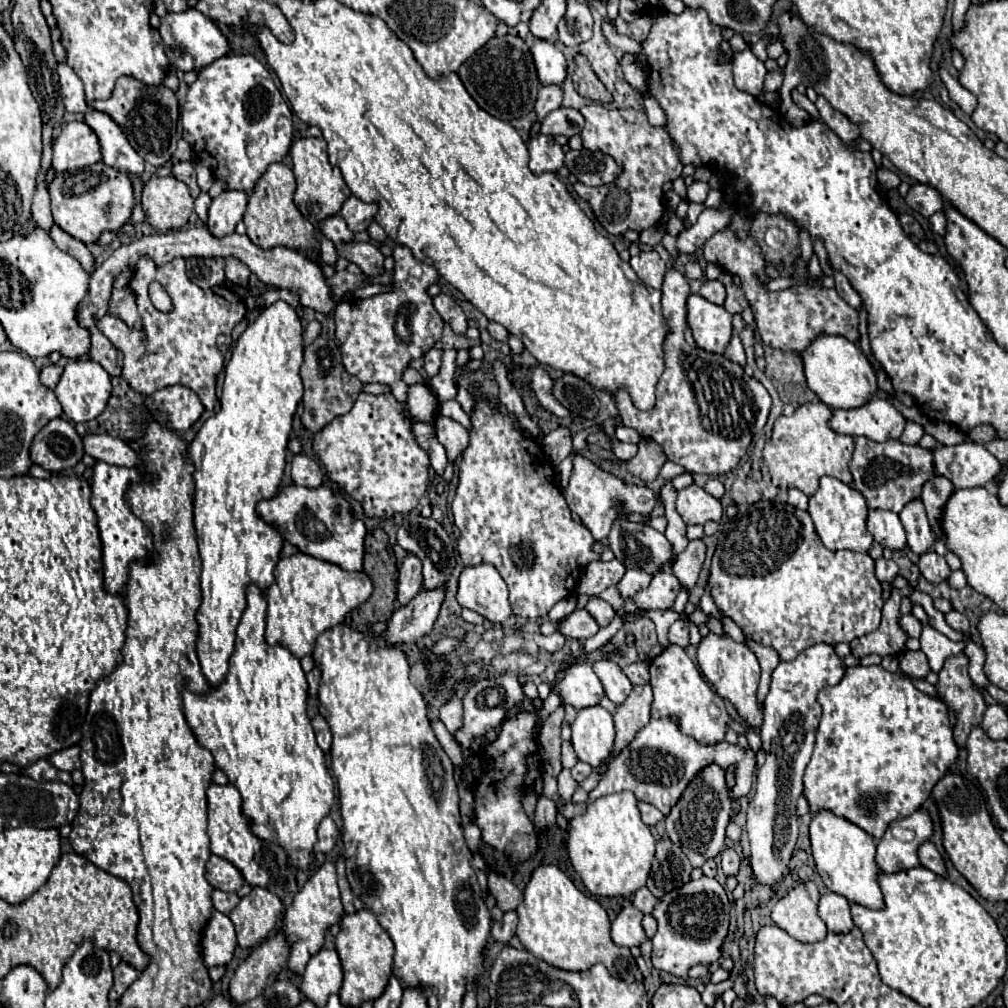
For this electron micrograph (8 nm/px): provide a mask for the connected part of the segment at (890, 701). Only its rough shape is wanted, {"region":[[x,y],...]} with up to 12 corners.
{"region":[[902,673],[818,693],[810,813],[882,839],[958,757]]}

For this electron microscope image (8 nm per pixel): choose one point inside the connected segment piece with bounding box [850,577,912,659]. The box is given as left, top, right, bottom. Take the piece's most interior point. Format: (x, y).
(889, 639)

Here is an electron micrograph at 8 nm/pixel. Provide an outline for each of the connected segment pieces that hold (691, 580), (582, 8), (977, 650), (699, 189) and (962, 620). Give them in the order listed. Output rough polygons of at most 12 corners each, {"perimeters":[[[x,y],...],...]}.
{"perimeters":[[[690,541],[672,565],[682,589],[696,585],[704,553],[704,541]],[[568,1],[558,23],[558,39],[576,47],[590,39],[592,21],[586,3]],[[968,641],[966,651],[968,675],[978,687],[986,687],[984,649]],[[694,181],[688,187],[688,199],[706,201],[708,183]],[[958,611],[946,613],[946,623],[956,631],[968,629],[968,619]]]}

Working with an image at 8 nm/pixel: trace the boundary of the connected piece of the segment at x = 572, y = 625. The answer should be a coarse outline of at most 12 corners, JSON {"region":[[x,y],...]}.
{"region":[[576,609],[560,621],[564,637],[584,641],[598,633],[596,619]]}

